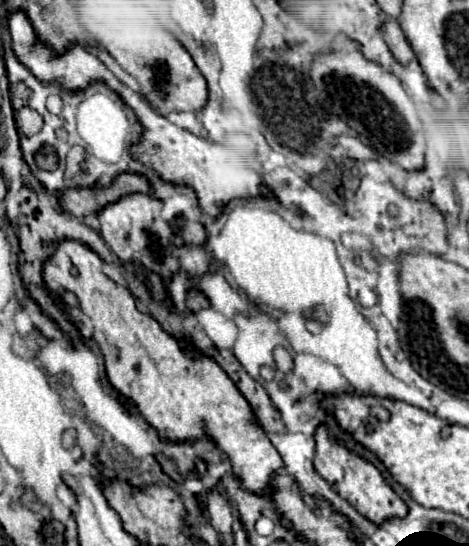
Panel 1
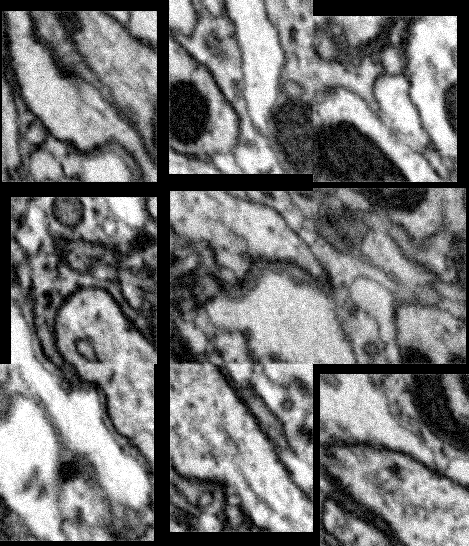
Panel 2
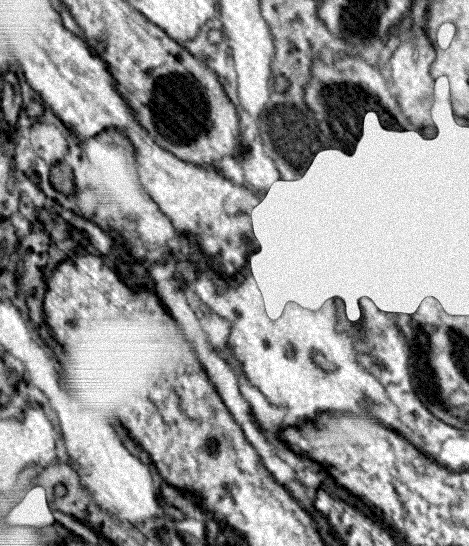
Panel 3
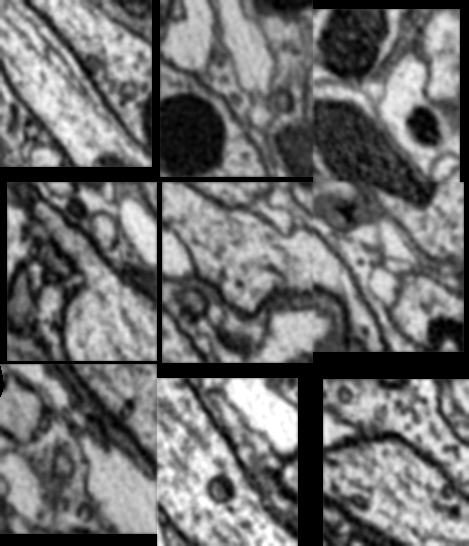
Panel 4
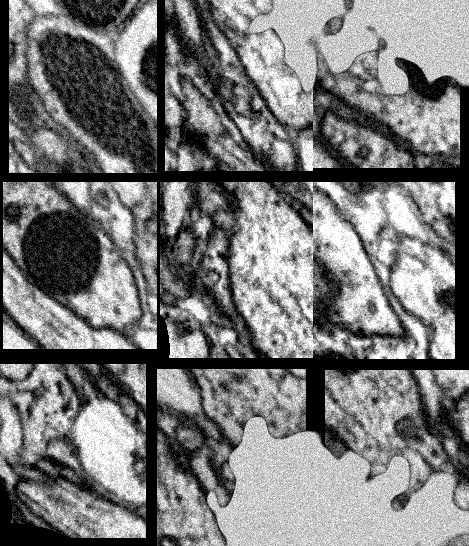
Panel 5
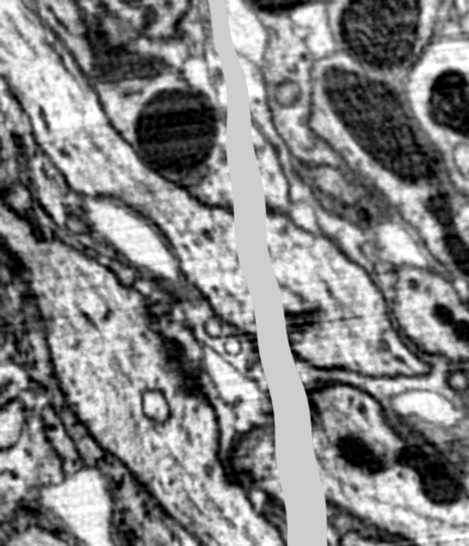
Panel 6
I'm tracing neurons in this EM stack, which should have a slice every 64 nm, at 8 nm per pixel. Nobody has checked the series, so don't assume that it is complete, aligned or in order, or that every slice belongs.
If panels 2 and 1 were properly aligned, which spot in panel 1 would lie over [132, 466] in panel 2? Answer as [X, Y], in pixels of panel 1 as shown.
[130, 430]

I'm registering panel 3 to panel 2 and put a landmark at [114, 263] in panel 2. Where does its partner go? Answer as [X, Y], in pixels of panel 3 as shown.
[109, 236]

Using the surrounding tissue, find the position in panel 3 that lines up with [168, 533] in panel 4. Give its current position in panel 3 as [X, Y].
[156, 488]

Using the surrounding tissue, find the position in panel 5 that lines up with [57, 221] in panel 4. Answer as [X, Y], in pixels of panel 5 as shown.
[240, 147]

